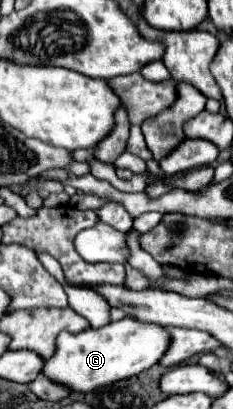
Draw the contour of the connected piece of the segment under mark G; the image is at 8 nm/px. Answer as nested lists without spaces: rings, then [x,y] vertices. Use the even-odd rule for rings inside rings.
[[[131,318],[111,322],[103,328],[89,328],[79,334],[61,332],[57,336],[57,350],[43,366],[43,374],[51,382],[59,382],[69,392],[93,392],[101,386],[137,376],[159,362],[165,348],[169,346],[169,334],[157,324],[145,324]]]

